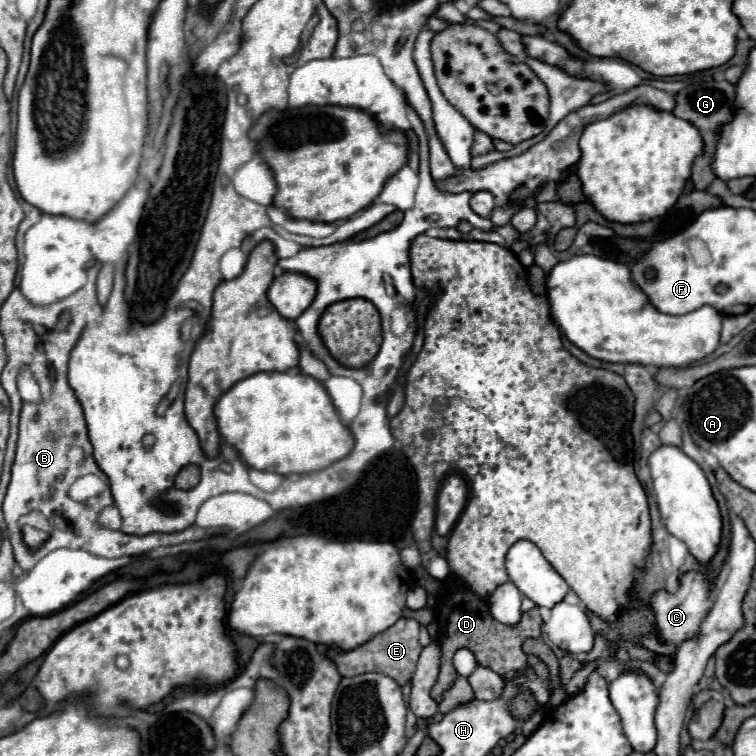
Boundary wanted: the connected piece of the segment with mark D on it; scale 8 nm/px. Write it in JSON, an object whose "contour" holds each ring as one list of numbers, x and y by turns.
{"contour":[[457,584,453,588,449,600,445,600,445,604,441,608,441,626,443,626,441,650,443,650,443,656,441,656,441,672,439,672,437,684,433,686,433,692,431,692,433,700,439,702,443,692,453,684,455,668,453,668,451,660,459,648,469,648,477,656,477,662,481,666,495,670,505,680,513,678,521,668,527,666,527,656,521,648,523,640,525,638,539,638,541,636,541,624,543,622,541,622,539,612,531,610,531,612,523,614,523,622,519,622,515,626,505,626,505,624,493,620,493,616,489,616,489,608,487,608,485,600,477,598,469,588]]}

